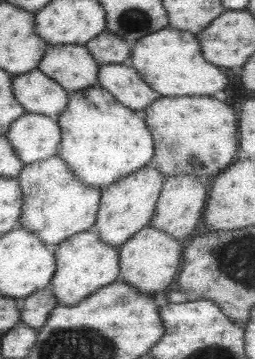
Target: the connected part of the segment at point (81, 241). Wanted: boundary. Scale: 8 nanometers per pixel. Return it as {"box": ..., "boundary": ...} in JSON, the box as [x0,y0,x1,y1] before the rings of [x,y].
{"box":[49,229,120,306],"boundary":[[[91,229],[68,237],[56,247],[56,270],[49,282],[59,306],[74,306],[101,287],[117,282],[120,274],[118,249],[101,243],[99,234]]]}

